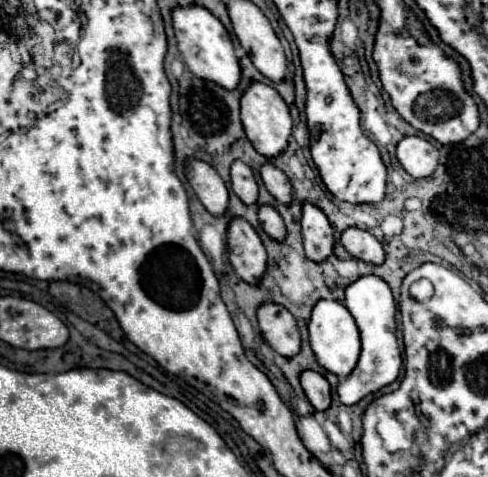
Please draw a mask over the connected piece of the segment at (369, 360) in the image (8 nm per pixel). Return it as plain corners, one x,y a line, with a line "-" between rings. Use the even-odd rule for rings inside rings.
360,276
356,282
352,282
346,288
346,308
354,316
358,330
360,330
360,340
362,340
362,354
348,378
342,378
338,382
338,396
342,404
356,404
364,396
378,392
380,388
392,384
402,368
402,354
398,348
396,340
396,304
392,298
390,286
378,278
378,276

